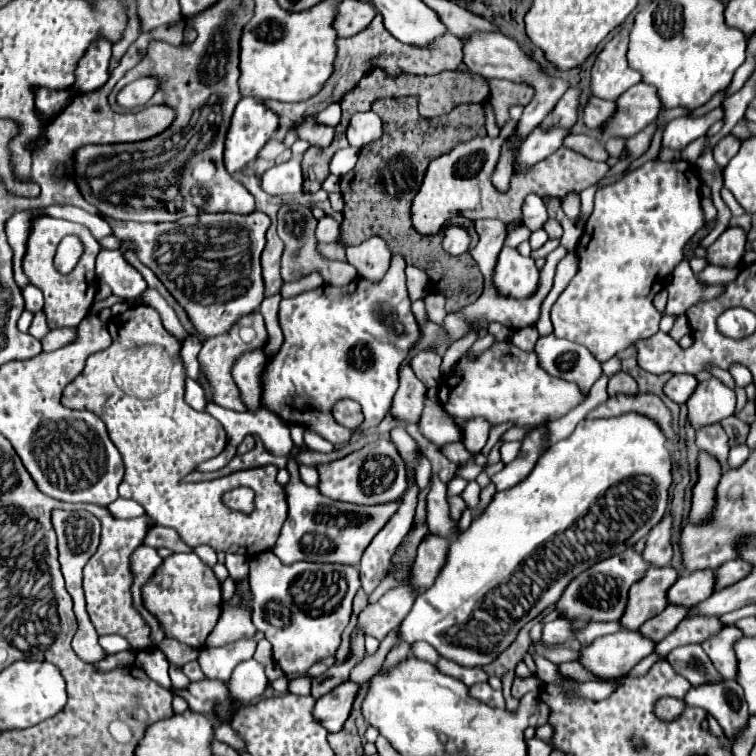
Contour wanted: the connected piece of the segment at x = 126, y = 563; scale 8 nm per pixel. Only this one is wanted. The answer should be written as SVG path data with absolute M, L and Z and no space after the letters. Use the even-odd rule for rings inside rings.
M86 504L86 508L100 520L101 537L96 553L88 560L84 567L84 598L86 598L86 612L98 632L98 636L118 634L126 638L136 650L148 650L150 644L150 626L140 618L138 610L132 606L132 570L130 570L130 554L144 542L148 530L152 528L150 518L144 514L132 520L118 520L110 514L106 507ZM138 636L138 642L132 642Z

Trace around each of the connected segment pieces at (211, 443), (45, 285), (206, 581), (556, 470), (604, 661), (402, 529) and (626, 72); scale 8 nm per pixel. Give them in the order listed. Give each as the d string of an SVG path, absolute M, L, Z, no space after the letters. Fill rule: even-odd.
M132 306L124 314L110 318L108 332L112 336L112 344L88 358L82 374L64 389L61 403L70 409L90 410L104 420L110 440L118 446L126 466L126 474L120 484L120 498L136 500L140 506L144 506L154 524L174 528L190 548L208 544L216 552L236 552L246 558L254 558L264 550L272 550L280 536L280 528L286 520L288 510L284 502L284 488L276 482L278 468L274 464L268 464L241 470L210 482L183 483L182 478L192 472L196 464L214 458L224 450L227 445L226 430L216 418L206 412L196 412L184 402L186 368L180 360L180 340L164 330L160 314L152 306ZM238 486L248 486L256 492L256 510L252 514L236 514L220 502L226 490Z
M40 216L34 220L32 232L28 238L28 252L24 256L22 268L24 268L26 276L30 278L30 284L34 284L36 288L42 290L44 295L43 311L50 329L74 328L88 314L94 294L98 290L96 276L94 276L94 256L96 254L98 254L98 242L94 240L94 236L90 234L88 228L76 226L74 222L66 222L66 220L56 220L50 216ZM68 234L74 234L84 242L84 256L80 258L76 268L64 276L54 266L54 254L56 254L56 246L60 244L60 240Z
M194 552L172 554L152 576L152 582L144 586L144 604L164 626L166 638L176 638L178 642L184 642L192 648L204 648L206 638L222 612L220 580Z
M626 412L622 416L614 416L614 418L600 418L600 420L582 420L580 426L576 426L576 430L572 432L570 438L566 438L564 442L558 442L556 446L552 446L552 450L546 450L540 458L540 462L534 466L532 474L522 480L520 484L516 484L516 488L498 492L494 496L494 500L488 504L488 508L472 520L470 528L464 530L458 538L454 538L450 542L450 550L448 550L448 560L444 564L444 568L440 570L436 582L420 594L420 598L416 598L410 614L404 618L404 622L398 628L398 638L402 642L406 642L408 646L412 646L414 642L428 642L440 656L444 656L446 660L452 660L460 666L486 666L492 660L496 660L496 656L500 652L504 652L516 638L518 630L534 620L544 608L552 606L552 602L556 602L556 598L560 598L564 586L568 586L568 582L588 570L588 566L610 558L612 554L620 554L624 552L628 546L634 546L640 538L644 538L664 516L666 506L668 506L668 490L672 484L672 460L670 460L670 452L666 448L666 436L660 430L660 426L650 420L648 416L636 414L636 412ZM640 476L650 478L650 484L644 484L646 488L630 488L632 484L638 482Z
M622 630L582 648L580 662L600 678L628 674L642 658L652 654L656 642L640 632Z
M408 486L404 494L404 506L400 506L396 518L392 518L392 522L388 522L380 530L380 534L376 534L372 544L366 548L360 562L360 582L366 594L372 594L378 582L386 576L390 560L396 554L396 548L402 544L404 536L410 532L414 510L416 510L416 496L418 496L418 488Z
M622 28L598 54L592 68L592 92L604 100L620 98L628 88L642 80L638 70L632 70L626 60L630 32Z

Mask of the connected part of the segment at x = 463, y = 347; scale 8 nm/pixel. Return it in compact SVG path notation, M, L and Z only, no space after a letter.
M472 330L472 334L468 334L468 336L456 340L456 342L448 348L448 352L444 354L442 366L440 366L442 378L446 378L446 376L452 374L452 366L454 366L454 364L464 356L464 352L466 352L474 342L476 342L476 338L478 338L478 330Z

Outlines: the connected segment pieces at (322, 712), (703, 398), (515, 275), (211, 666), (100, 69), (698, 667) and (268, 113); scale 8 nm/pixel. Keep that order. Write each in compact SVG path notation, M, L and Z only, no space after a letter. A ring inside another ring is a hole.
M344 682L336 686L332 692L326 696L318 698L316 702L316 718L324 724L328 732L340 732L344 722L350 716L354 698L360 690L360 684L356 682Z
M712 378L708 382L700 382L696 394L692 394L686 406L692 428L700 430L704 426L720 422L722 418L732 416L736 408L736 394L720 380Z
M504 246L494 268L494 286L500 288L504 296L528 298L538 286L538 268L528 256L520 256L516 248Z
M236 642L236 646L224 646L224 648L206 648L198 662L202 666L202 672L206 674L206 678L214 678L214 680L222 680L228 684L234 668L244 662L250 660L254 656L256 650L256 642Z
M96 42L96 46L92 46L92 50L88 50L86 58L78 62L76 84L72 86L72 90L76 94L92 92L108 82L108 76L110 76L108 62L110 62L110 54L112 54L110 48L112 46L108 46L108 42Z
M688 644L688 646L674 648L668 654L668 662L692 686L714 684L714 682L722 682L724 680L722 674L712 666L708 654L702 650L700 644Z
M242 98L232 116L226 136L224 162L230 174L242 170L256 158L260 148L278 128L278 114L258 98Z

